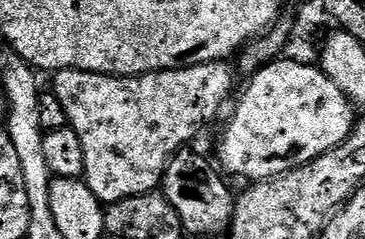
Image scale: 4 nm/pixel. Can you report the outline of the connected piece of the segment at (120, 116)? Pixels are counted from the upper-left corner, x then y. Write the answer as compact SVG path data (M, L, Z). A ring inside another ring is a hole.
M204 61L201 65L190 65L180 69L168 69L162 73L148 73L142 77L108 77L98 73L88 73L78 69L58 69L51 86L51 92L58 97L59 103L62 104L63 111L66 113L68 128L75 131L79 137L79 143L83 145L83 163L85 164L84 183L91 187L91 191L105 205L115 203L119 199L127 199L135 195L154 192L161 184L161 178L165 175L165 168L168 167L169 161L175 153L181 152L190 144L189 140L216 115L221 109L221 104L229 97L229 92L233 89L233 73L228 69L225 61Z

